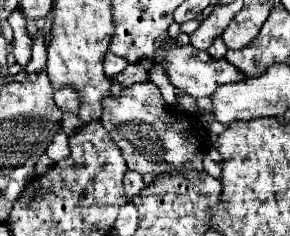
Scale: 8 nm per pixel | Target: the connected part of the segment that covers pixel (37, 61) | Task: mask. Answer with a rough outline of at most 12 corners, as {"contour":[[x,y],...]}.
{"contour":[[38,31],[26,74],[44,68],[44,32]]}

